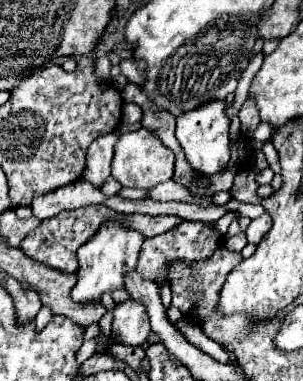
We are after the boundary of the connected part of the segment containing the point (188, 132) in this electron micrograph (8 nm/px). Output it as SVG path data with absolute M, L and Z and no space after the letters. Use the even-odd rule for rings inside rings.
M213 101L213 105L205 105L205 109L195 109L193 113L185 113L185 117L177 117L177 131L175 131L185 157L195 173L203 177L211 177L229 169L229 119L225 115L225 103Z

